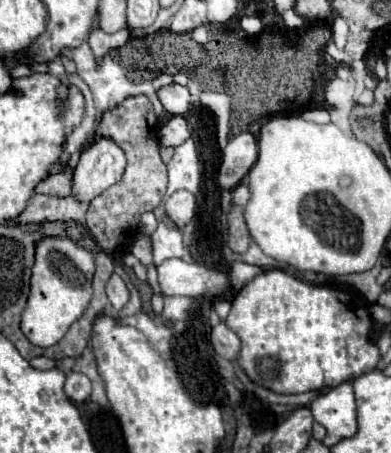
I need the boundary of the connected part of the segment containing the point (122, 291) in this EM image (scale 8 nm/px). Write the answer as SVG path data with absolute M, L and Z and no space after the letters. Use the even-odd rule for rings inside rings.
M111 275L109 283L107 283L107 297L111 301L111 305L121 311L125 307L125 303L129 301L129 291L127 291L127 285L125 281L119 277L119 275Z

